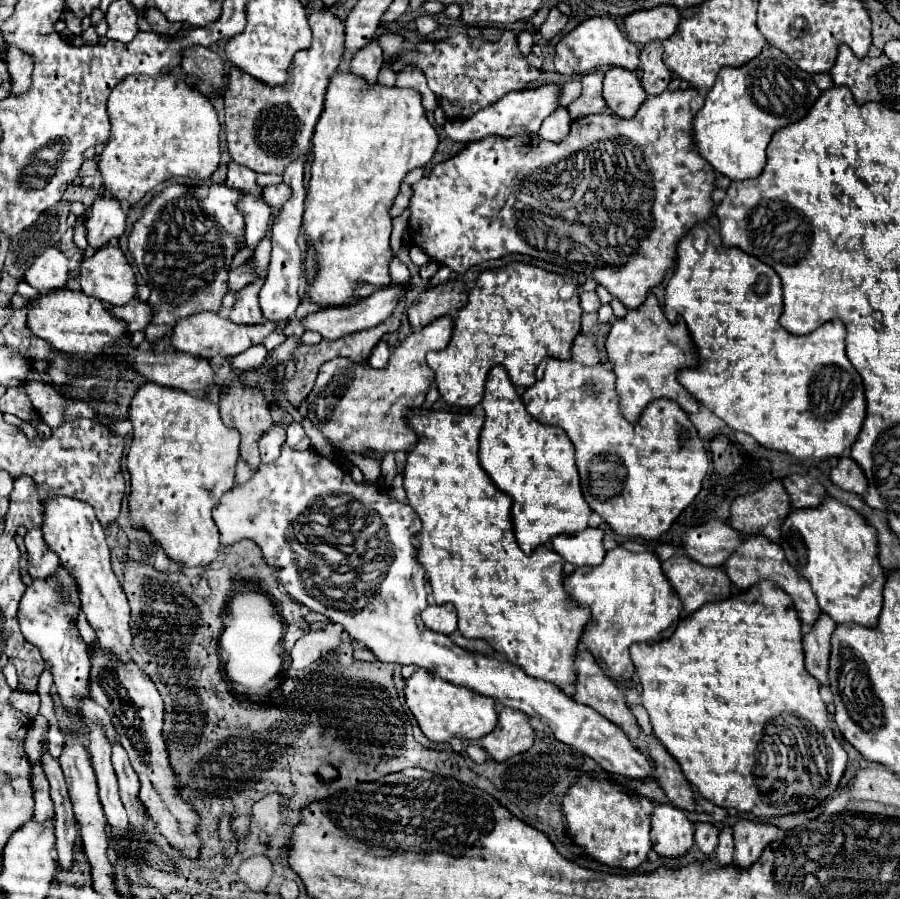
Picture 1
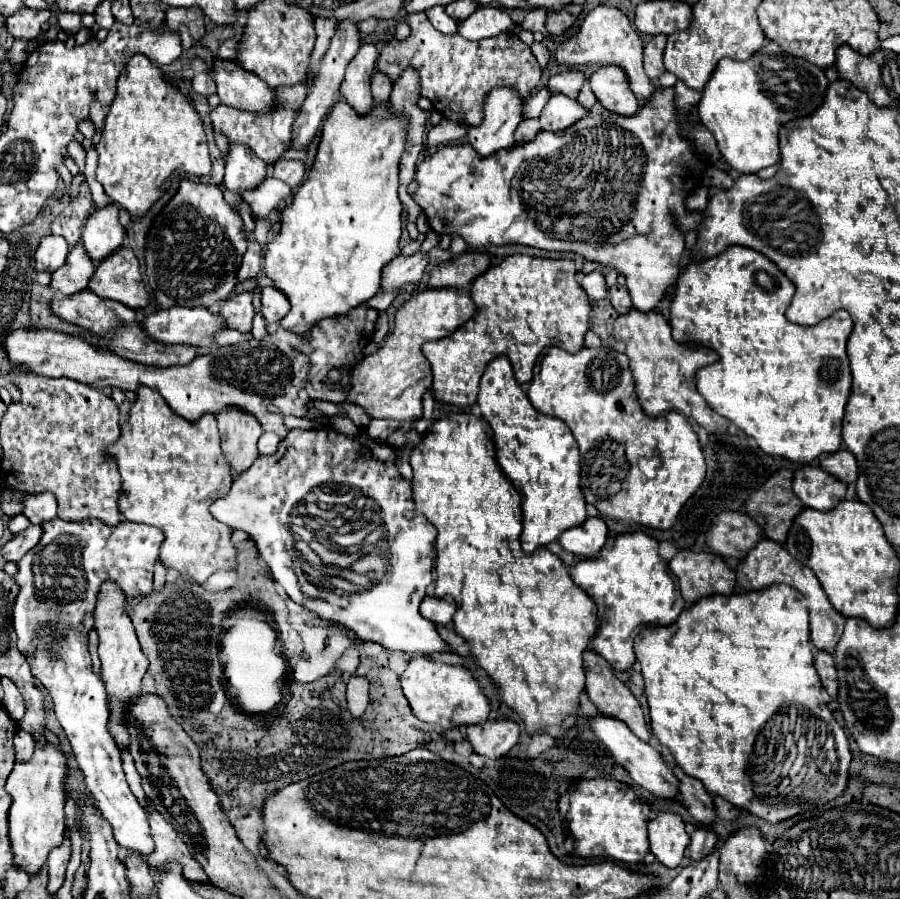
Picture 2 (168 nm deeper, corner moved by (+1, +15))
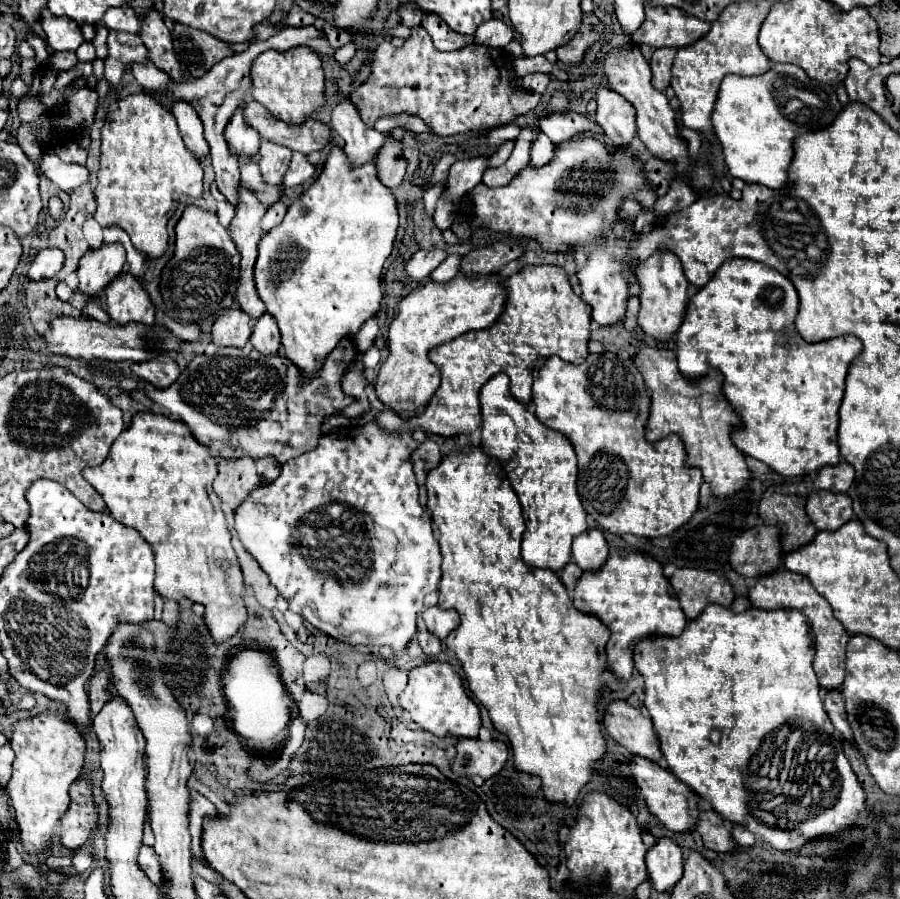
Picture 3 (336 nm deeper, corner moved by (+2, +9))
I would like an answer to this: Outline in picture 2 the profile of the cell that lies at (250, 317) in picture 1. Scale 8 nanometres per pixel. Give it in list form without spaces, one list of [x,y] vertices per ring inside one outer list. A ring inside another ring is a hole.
[[[239,293],[239,295],[229,297],[225,301],[225,305],[221,307],[219,315],[223,317],[227,329],[249,333],[251,331],[251,319],[255,315],[253,293]]]

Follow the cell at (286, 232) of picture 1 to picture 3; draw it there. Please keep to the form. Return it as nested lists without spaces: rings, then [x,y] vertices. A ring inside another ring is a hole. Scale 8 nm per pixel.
[[[264,313],[256,325],[254,325],[254,331],[252,331],[252,337],[250,337],[250,343],[260,351],[260,353],[276,353],[280,349],[280,329],[278,329],[278,323],[276,319],[272,319],[270,313]]]

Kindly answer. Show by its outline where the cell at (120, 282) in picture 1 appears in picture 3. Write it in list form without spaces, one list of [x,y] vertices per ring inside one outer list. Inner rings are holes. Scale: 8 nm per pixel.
[[[120,273],[114,277],[104,289],[106,295],[106,313],[118,323],[156,323],[154,321],[154,305],[144,291],[142,283],[132,273]]]

